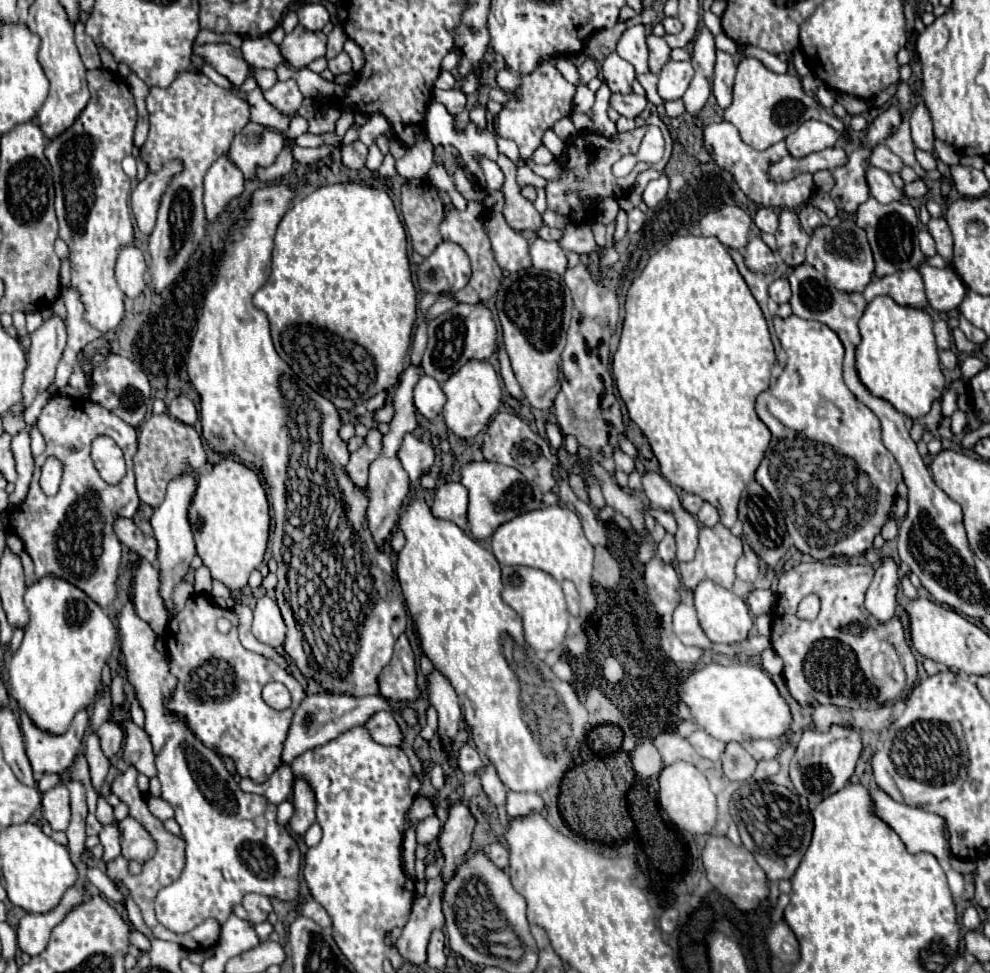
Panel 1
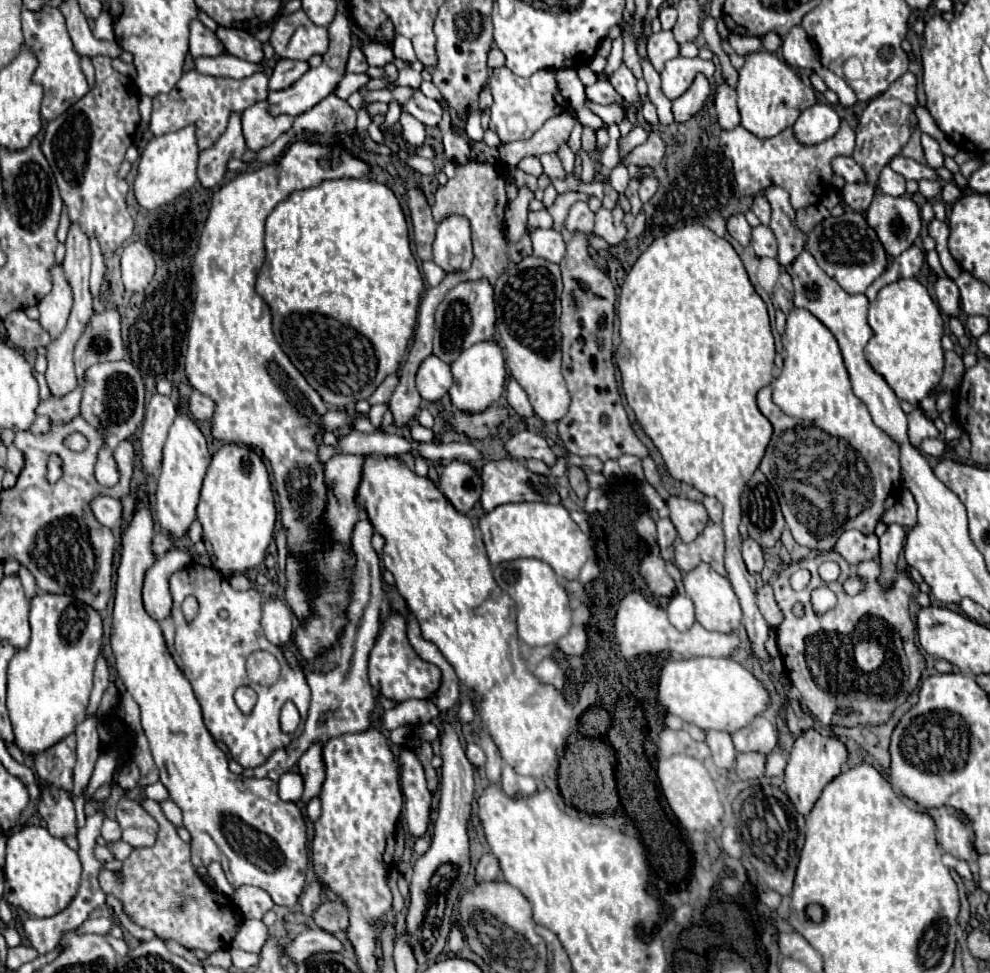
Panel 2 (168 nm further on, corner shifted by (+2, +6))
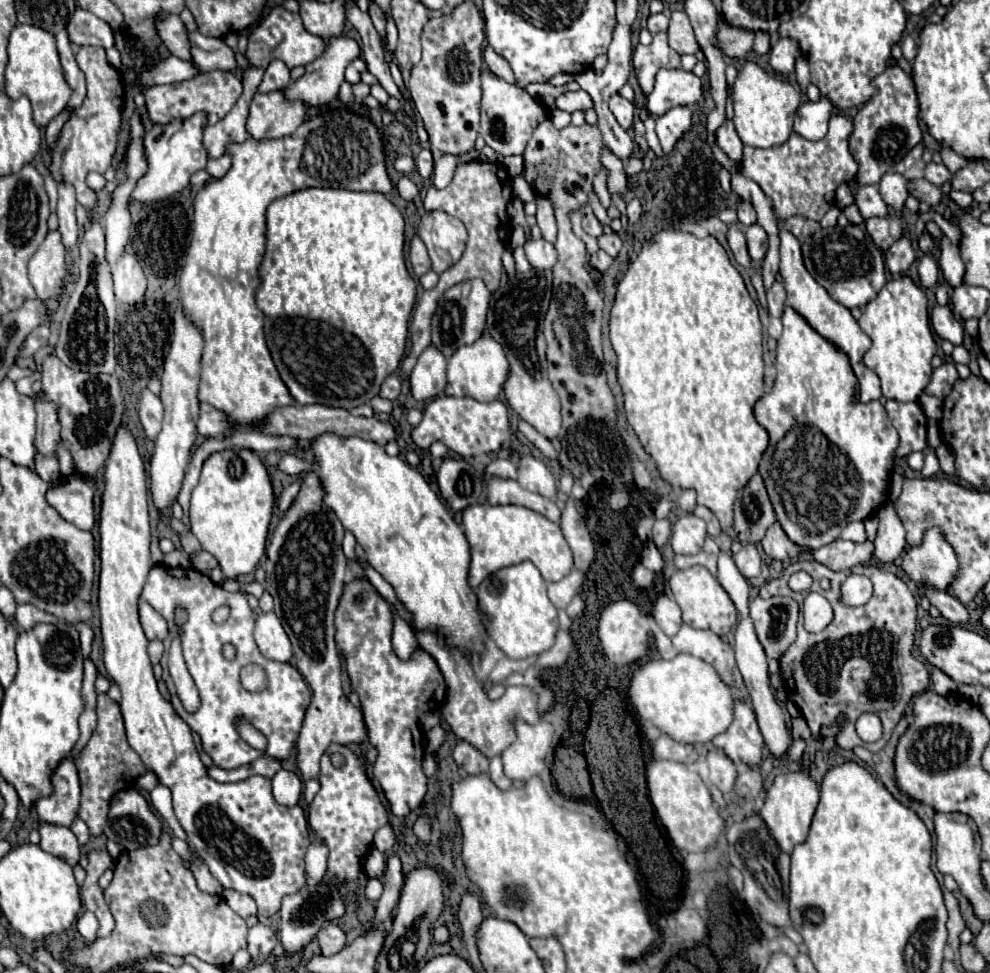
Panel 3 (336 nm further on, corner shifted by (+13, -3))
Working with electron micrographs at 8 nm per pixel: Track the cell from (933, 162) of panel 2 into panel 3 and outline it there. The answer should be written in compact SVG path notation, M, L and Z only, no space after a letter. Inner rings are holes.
M930 163L930 165L926 165L926 169L924 169L924 177L930 181L930 183L934 183L936 187L942 187L946 181L950 181L952 179L952 175L950 175L950 171L940 163Z

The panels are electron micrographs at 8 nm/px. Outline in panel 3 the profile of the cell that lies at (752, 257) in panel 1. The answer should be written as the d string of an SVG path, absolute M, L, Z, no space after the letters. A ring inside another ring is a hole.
M754 223L746 229L746 241L748 241L748 253L750 253L752 261L762 261L768 251L766 231L758 223Z

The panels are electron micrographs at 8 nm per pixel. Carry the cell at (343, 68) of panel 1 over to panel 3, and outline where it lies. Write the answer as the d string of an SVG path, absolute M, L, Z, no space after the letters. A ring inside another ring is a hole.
M362 59L352 61L352 63L346 67L346 81L348 81L348 83L358 83L362 71L366 71L366 63L364 63Z

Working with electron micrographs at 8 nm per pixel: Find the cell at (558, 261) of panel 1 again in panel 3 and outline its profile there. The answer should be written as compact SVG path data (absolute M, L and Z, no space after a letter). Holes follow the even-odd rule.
M544 239L526 241L524 251L526 251L526 259L530 261L530 265L534 269L552 269L554 263L558 261L554 245L548 243L548 241L544 241Z

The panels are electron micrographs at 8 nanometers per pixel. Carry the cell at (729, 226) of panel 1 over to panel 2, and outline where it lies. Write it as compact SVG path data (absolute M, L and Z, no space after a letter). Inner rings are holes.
M733 214L727 220L727 232L741 244L741 246L749 246L751 242L751 226L747 224L743 214Z

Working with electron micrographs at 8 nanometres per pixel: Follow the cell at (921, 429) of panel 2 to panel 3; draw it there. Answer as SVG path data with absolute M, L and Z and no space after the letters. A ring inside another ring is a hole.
M886 401L888 417L892 425L900 433L900 443L894 451L894 459L904 459L912 451L924 451L926 445L926 415L918 401L902 403L902 401Z

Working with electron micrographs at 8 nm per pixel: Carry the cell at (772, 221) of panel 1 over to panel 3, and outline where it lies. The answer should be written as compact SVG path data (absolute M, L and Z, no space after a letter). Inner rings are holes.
M740 201L738 203L738 221L742 223L742 225L752 225L752 223L756 223L756 211L754 211L754 207L748 203L748 201Z

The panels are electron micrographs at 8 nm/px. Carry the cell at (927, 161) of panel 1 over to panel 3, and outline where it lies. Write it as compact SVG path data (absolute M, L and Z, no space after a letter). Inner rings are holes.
M952 189L949 195L951 199L964 210L969 209L974 201L971 193L966 193L963 191L956 191Z

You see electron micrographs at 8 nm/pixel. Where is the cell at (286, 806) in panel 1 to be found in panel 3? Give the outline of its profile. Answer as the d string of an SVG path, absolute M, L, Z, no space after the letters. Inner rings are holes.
M280 769L274 777L272 777L272 793L274 793L274 799L280 803L280 805L286 805L286 807L292 807L300 801L302 797L302 779L292 773L292 771L286 771L286 769Z

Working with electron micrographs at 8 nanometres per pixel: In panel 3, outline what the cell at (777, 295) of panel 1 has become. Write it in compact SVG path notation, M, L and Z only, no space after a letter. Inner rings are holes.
M776 281L770 291L766 293L768 297L768 311L770 311L770 317L782 317L782 311L784 311L784 301L786 301L786 289L780 281Z

